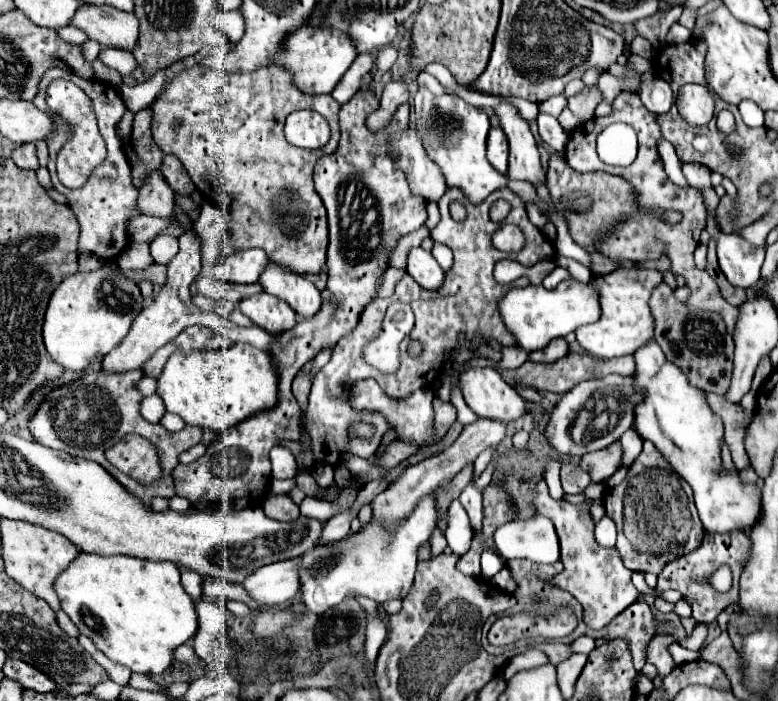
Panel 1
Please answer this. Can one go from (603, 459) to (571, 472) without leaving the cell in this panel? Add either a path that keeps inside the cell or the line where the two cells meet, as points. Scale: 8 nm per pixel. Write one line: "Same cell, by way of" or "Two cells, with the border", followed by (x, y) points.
Two cells, with the border (578, 460), (580, 468), (582, 468), (582, 470), (585, 470), (590, 475), (591, 483)

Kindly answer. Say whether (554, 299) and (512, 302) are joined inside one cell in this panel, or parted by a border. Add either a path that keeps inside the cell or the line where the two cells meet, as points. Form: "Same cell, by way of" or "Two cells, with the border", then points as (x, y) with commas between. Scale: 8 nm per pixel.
Same cell, by way of (533, 310)

